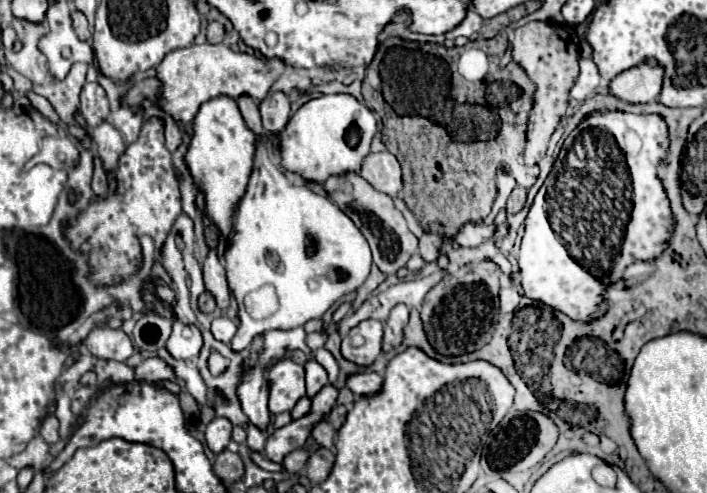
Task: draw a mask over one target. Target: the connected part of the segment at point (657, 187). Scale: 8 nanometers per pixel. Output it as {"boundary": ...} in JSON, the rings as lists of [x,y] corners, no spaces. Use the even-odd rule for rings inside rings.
{"boundary":[[[592,113],[570,131],[554,169],[536,193],[526,215],[518,253],[518,279],[526,297],[574,321],[592,321],[598,317],[596,285],[608,287],[620,281],[624,269],[634,261],[650,261],[662,255],[676,227],[666,189],[658,179],[658,165],[668,157],[668,149],[668,125],[656,113]]]}

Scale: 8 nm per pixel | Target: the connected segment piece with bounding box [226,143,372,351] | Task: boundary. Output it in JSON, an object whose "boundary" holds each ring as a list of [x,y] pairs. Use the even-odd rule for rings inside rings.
{"boundary":[[[258,143],[254,171],[226,249],[228,289],[238,303],[238,331],[230,343],[234,351],[250,347],[256,335],[270,329],[286,331],[322,317],[338,299],[366,281],[370,265],[370,247],[354,221],[326,195],[318,195],[302,183],[292,183],[270,149]],[[310,241],[316,247],[312,255],[308,255]],[[272,287],[278,299],[274,307],[270,307]]]}

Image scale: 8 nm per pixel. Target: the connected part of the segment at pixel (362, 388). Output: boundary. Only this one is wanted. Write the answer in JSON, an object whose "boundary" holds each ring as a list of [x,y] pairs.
{"boundary":[[[358,373],[348,377],[348,389],[356,397],[370,397],[382,389],[382,377],[378,373]]]}

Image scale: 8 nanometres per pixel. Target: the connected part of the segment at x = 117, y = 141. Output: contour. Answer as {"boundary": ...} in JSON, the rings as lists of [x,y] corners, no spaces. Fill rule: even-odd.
{"boundary":[[[108,121],[100,123],[98,127],[94,127],[90,131],[90,135],[92,135],[94,143],[96,143],[96,151],[98,151],[98,157],[102,159],[104,171],[114,171],[118,167],[118,157],[126,149],[126,143],[124,143],[122,135]]]}

